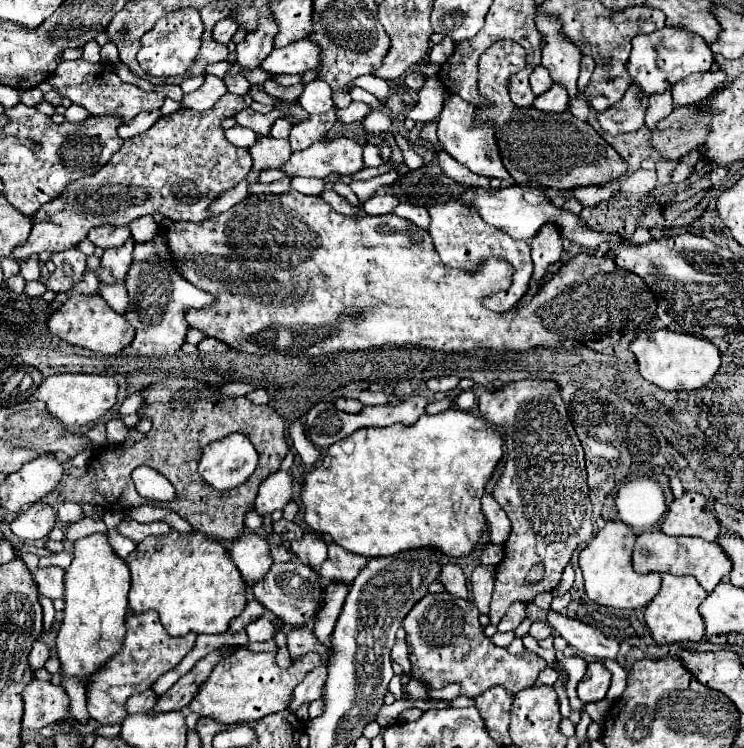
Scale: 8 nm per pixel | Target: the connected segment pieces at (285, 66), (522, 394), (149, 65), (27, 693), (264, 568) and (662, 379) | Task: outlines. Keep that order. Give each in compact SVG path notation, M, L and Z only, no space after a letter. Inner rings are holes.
M300 39L282 49L274 49L262 63L264 71L270 73L306 73L318 65L320 49L314 41Z
M542 379L512 381L500 391L482 393L478 399L478 409L486 421L498 425L508 435L508 465L494 489L494 497L500 501L500 505L508 513L508 519L512 521L512 533L506 541L506 557L496 567L494 595L492 595L490 613L488 613L490 623L498 625L512 603L520 601L524 605L530 605L536 595L552 591L558 585L564 567L572 559L572 553L578 549L578 545L588 543L592 539L592 533L594 533L592 519L590 519L592 505L588 499L584 451L568 419L566 405L560 397L560 389L556 381L542 381ZM538 561L544 563L544 573L546 573L544 581L540 581L538 585L524 585L524 577Z
M192 7L176 9L174 13L164 15L152 31L142 37L142 49L138 51L140 67L152 77L174 77L182 75L192 63L200 49L200 37L204 33L204 23L200 21L200 13Z
M32 679L26 685L22 697L24 697L22 719L24 729L40 731L46 725L54 725L54 721L64 721L66 717L70 717L70 699L60 685L50 685Z
M244 533L242 537L238 537L230 547L230 557L242 573L248 591L268 573L272 565L270 545L258 533Z
M658 329L658 331L644 331L640 333L632 343L630 351L636 355L640 375L666 389L666 391L692 391L692 389L702 389L712 377L716 375L720 367L720 351L716 345L712 345L706 339L686 335L686 333L676 333L670 329Z

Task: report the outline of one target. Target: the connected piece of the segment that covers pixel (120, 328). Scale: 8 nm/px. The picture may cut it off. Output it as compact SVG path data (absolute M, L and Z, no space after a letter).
M100 295L68 297L68 301L50 315L48 327L50 327L52 335L56 335L68 343L80 345L80 347L86 347L90 351L98 351L104 355L118 353L120 349L128 347L134 339L134 327L126 321L124 315L114 313L114 309L110 309L110 305Z

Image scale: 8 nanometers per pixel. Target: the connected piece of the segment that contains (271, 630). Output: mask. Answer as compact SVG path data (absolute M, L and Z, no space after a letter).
M262 615L258 621L254 621L254 625L250 625L250 629L246 629L248 641L256 643L256 641L268 641L274 637L276 633L276 623L270 615Z

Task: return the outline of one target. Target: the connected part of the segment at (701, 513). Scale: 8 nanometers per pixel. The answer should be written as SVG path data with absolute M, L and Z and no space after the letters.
M684 493L668 507L662 523L662 533L674 537L700 537L704 541L716 541L720 523L704 495Z

